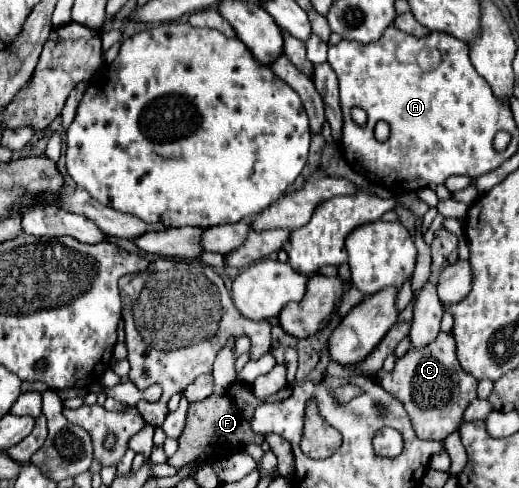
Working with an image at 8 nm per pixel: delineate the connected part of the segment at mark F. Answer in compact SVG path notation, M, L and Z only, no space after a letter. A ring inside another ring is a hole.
M235 381L227 393L223 395L211 395L203 401L197 401L197 403L189 403L189 409L187 409L187 419L185 419L185 429L179 437L179 449L173 457L167 459L169 465L173 467L185 467L187 463L199 459L201 455L213 455L217 451L223 451L223 449L239 449L239 447L245 447L249 443L255 443L255 445L261 445L263 443L263 435L257 435L249 429L249 421L253 417L253 411L255 407L261 403L261 399L255 397L253 389Z

